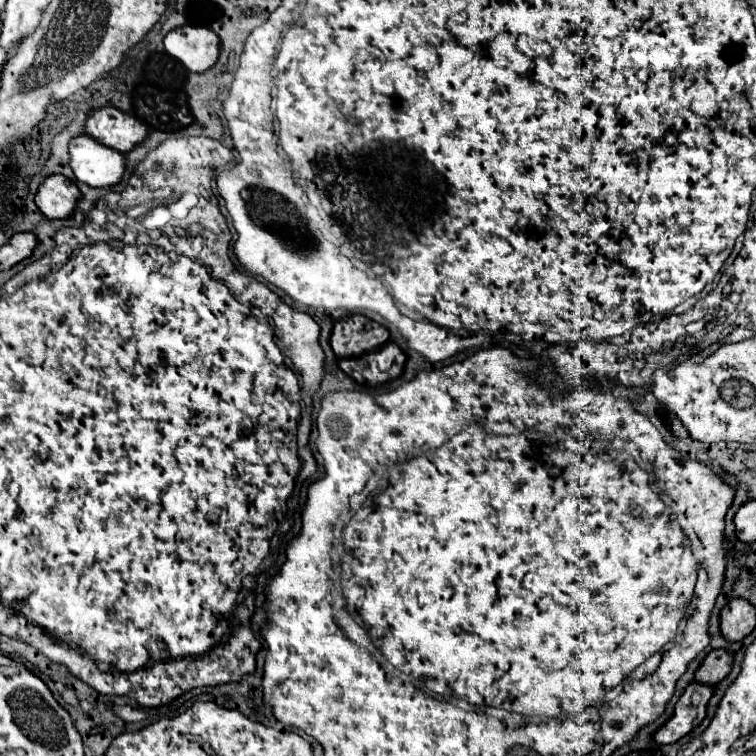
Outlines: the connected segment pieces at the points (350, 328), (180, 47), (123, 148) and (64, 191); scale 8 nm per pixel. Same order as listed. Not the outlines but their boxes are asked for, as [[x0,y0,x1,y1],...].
[[331,315,389,357],[163,25,219,73],[85,107,149,153],[35,175,83,219]]

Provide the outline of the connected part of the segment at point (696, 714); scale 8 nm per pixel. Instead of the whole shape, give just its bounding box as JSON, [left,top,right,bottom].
[657,681,713,745]

